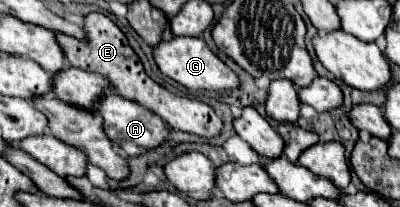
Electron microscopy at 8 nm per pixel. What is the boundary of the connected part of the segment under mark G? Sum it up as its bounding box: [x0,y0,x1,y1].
[154,37,238,91]

